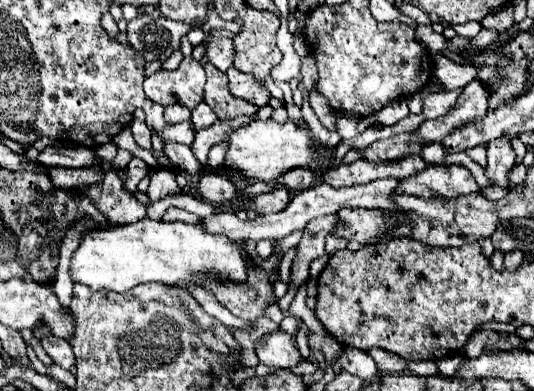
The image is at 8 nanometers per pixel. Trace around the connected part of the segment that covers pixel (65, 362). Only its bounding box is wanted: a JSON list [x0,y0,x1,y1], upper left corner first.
[40,336,74,370]

